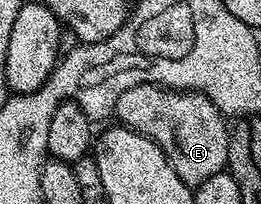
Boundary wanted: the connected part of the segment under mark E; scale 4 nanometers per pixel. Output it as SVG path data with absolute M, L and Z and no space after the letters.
M153 82L137 84L121 96L117 96L114 117L122 125L131 130L136 130L141 136L153 140L165 152L173 172L181 176L185 185L192 188L201 185L209 176L217 176L227 170L227 157L229 156L229 140L231 132L228 119L203 94L197 94L193 90L168 90L166 86L156 86Z

